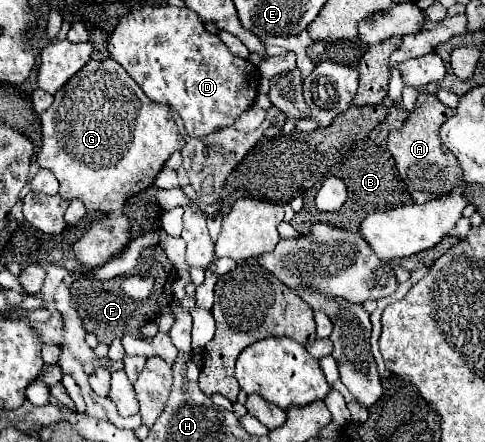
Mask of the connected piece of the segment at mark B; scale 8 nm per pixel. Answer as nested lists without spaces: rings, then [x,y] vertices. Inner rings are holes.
[[[387,104],[377,106],[349,106],[331,126],[313,132],[291,132],[279,134],[275,138],[261,138],[259,144],[243,158],[243,162],[227,178],[221,198],[221,214],[229,212],[231,204],[243,196],[269,200],[269,202],[289,202],[295,196],[303,196],[303,210],[295,214],[291,224],[295,228],[305,228],[313,222],[327,222],[341,228],[357,230],[361,220],[375,212],[397,208],[401,204],[411,204],[411,198],[403,190],[403,184],[395,170],[395,160],[387,150],[385,142],[367,142],[373,128],[385,120],[389,108]],[[337,176],[347,186],[347,200],[337,212],[319,212],[315,208],[315,194],[323,180]]]

